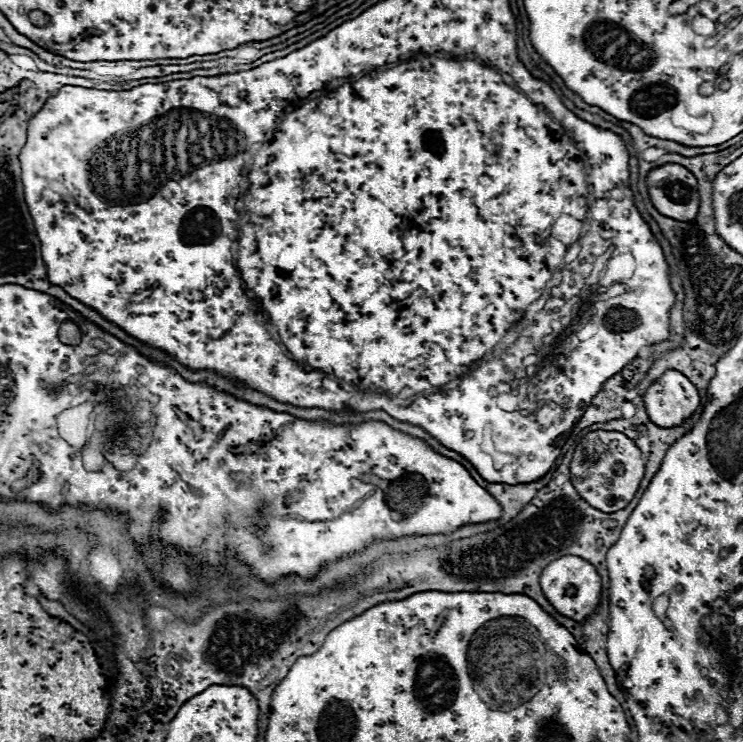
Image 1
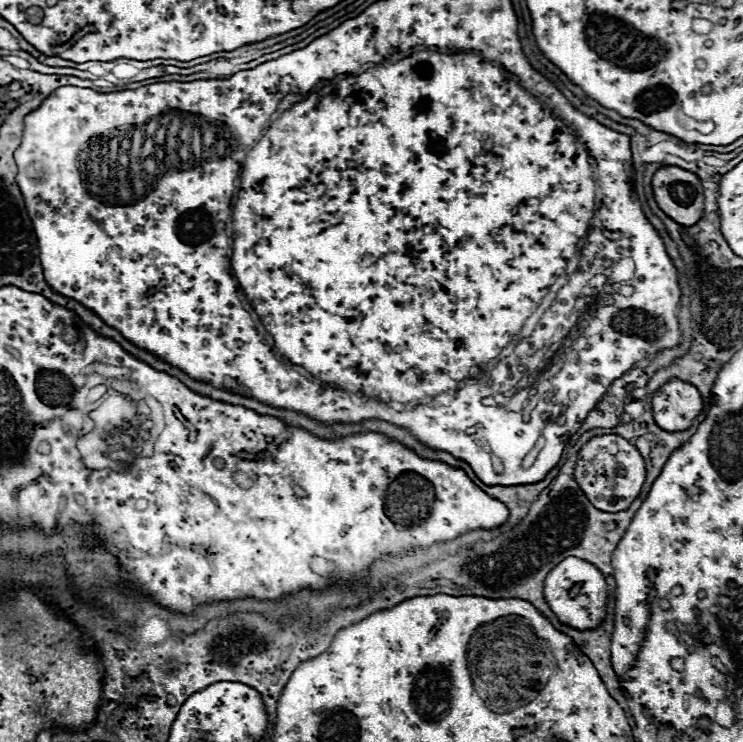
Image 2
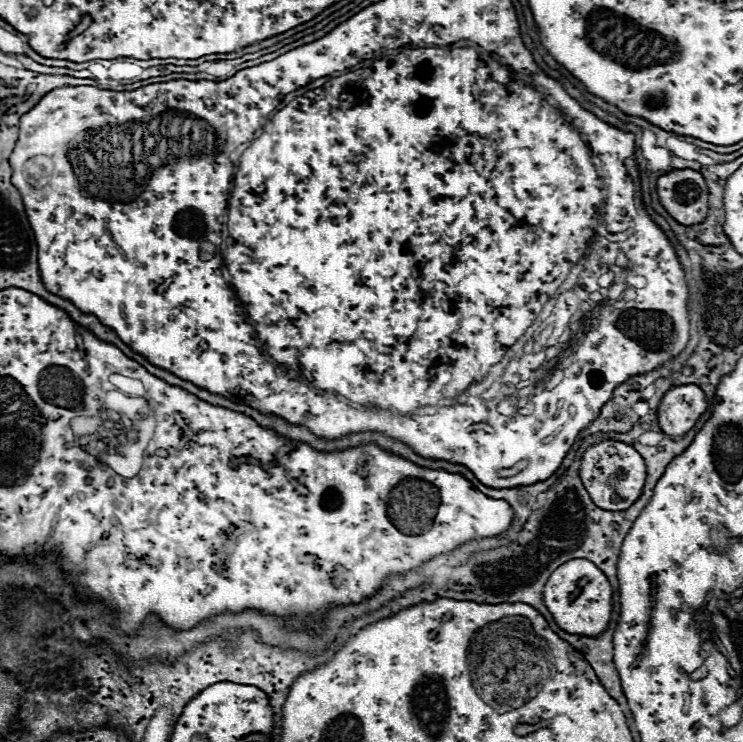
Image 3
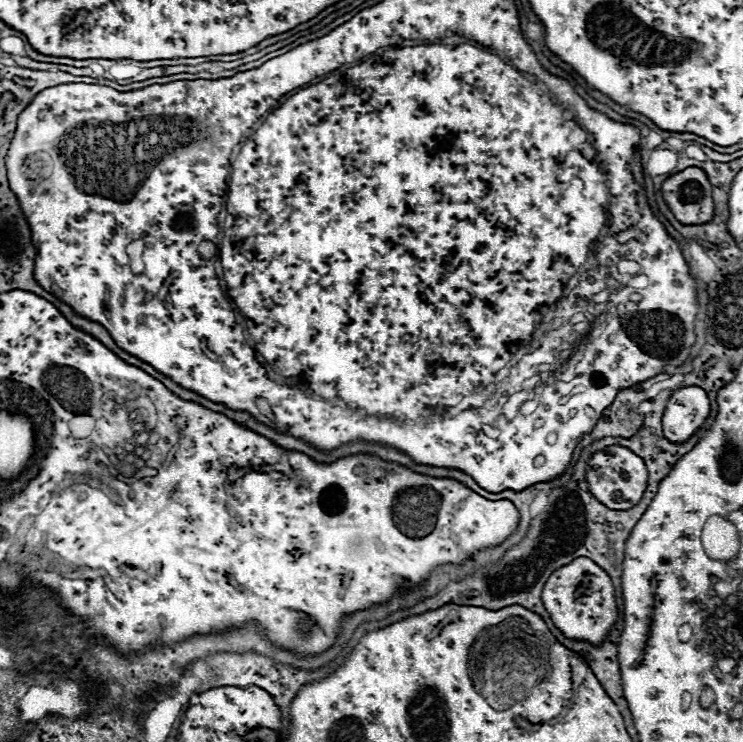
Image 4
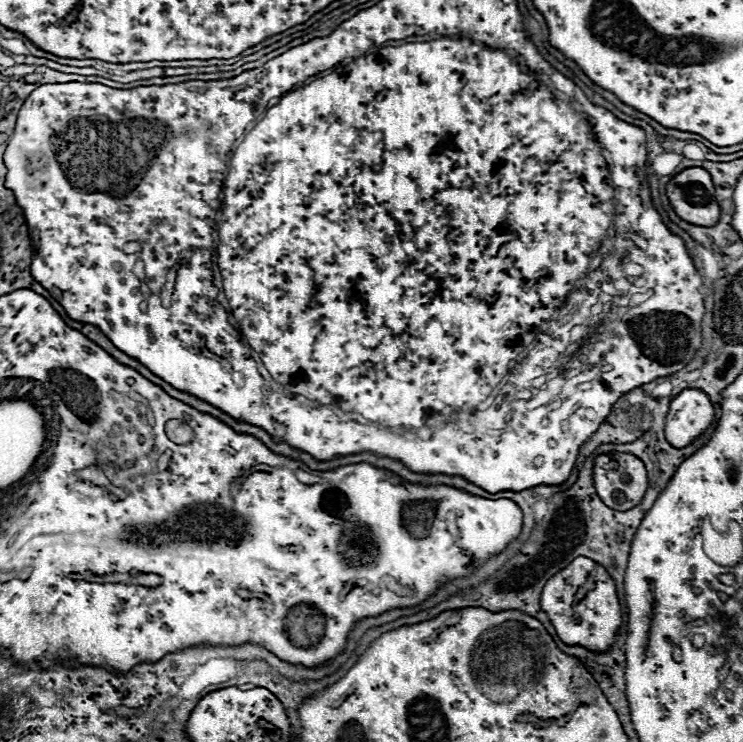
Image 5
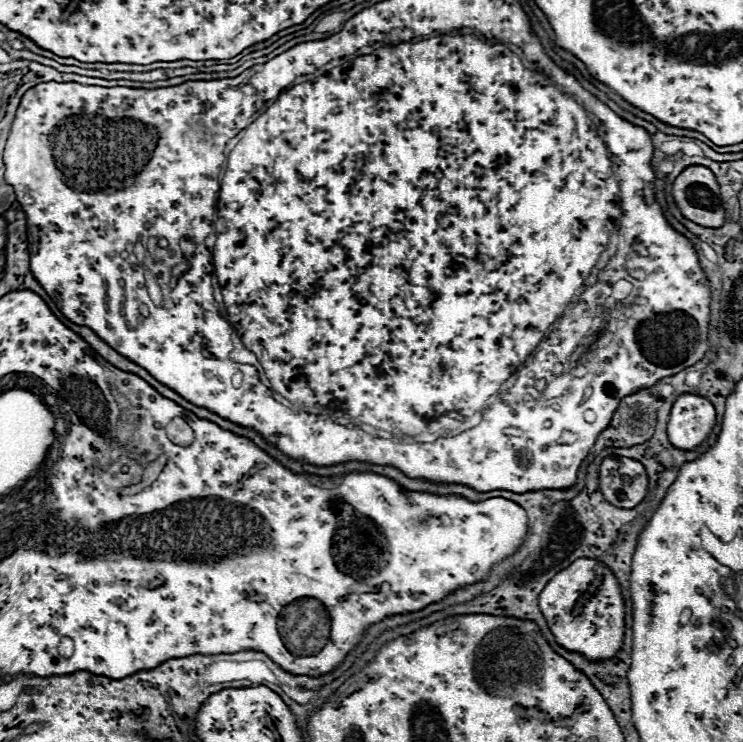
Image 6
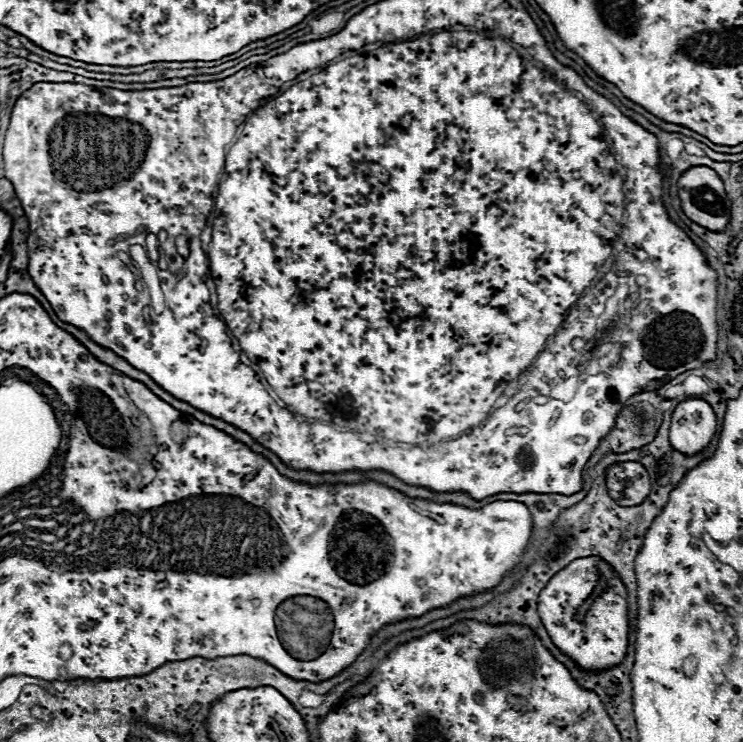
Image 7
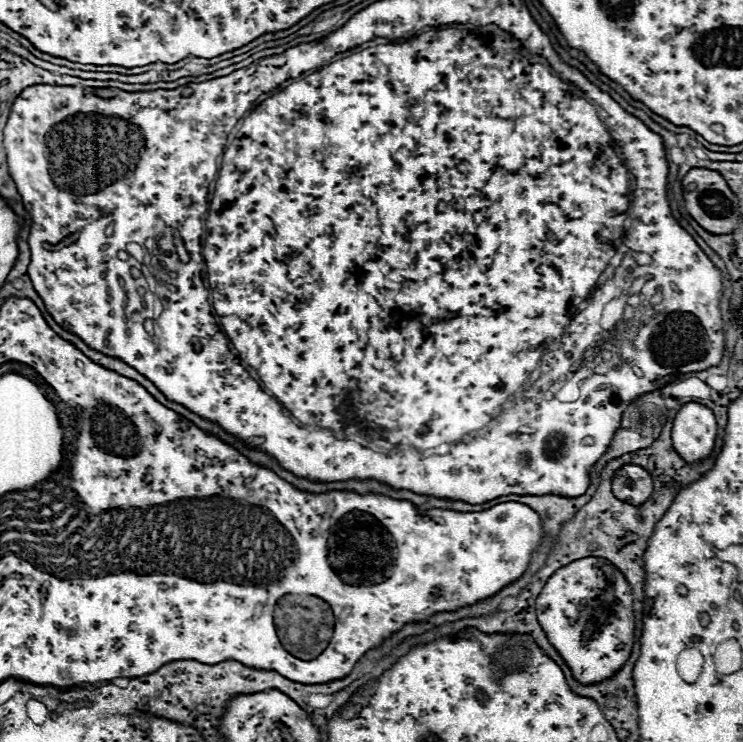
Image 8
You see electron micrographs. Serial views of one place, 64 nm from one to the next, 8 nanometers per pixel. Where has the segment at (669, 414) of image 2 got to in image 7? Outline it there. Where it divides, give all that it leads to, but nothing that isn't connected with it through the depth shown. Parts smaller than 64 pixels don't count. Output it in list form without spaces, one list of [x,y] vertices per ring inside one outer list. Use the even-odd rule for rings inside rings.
[[[686,398],[672,414],[670,442],[688,456],[704,450],[716,432],[716,416],[706,400]]]

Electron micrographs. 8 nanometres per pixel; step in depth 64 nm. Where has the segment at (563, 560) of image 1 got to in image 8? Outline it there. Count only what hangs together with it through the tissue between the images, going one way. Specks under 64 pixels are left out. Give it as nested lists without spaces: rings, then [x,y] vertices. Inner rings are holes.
[[[590,556],[554,572],[536,600],[536,610],[548,640],[566,660],[578,682],[598,684],[606,676],[614,676],[628,660],[634,644],[632,590],[622,572],[608,560]]]

